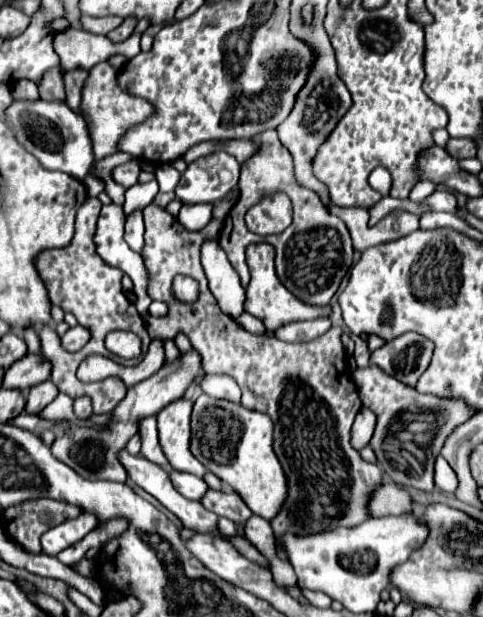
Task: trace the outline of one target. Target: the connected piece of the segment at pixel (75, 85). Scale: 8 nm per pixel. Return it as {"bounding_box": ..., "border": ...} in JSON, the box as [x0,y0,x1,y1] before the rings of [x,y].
{"bounding_box":[62,68,86,114],"border":[[[82,68],[66,70],[62,74],[62,80],[64,80],[64,90],[66,90],[66,104],[70,104],[80,114],[78,104],[80,104],[80,90],[86,80],[86,70],[82,70]]]}

